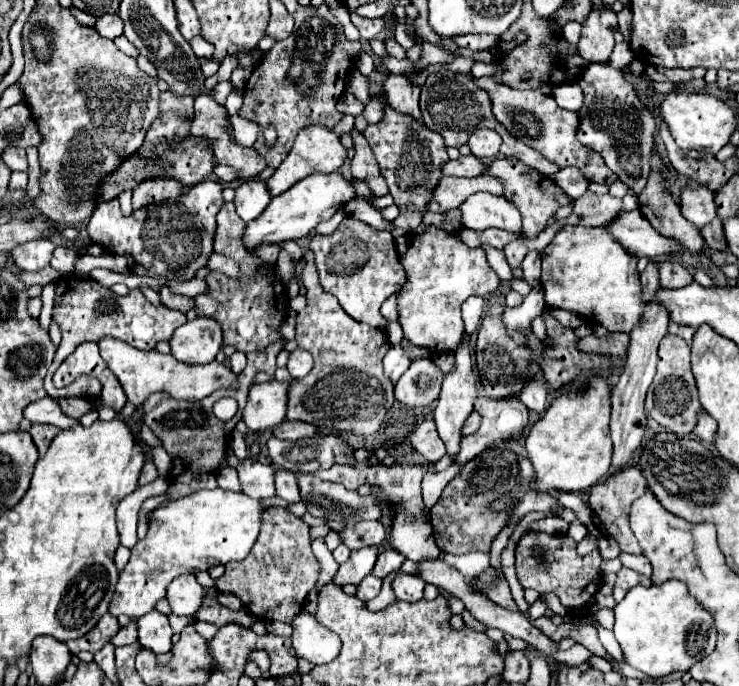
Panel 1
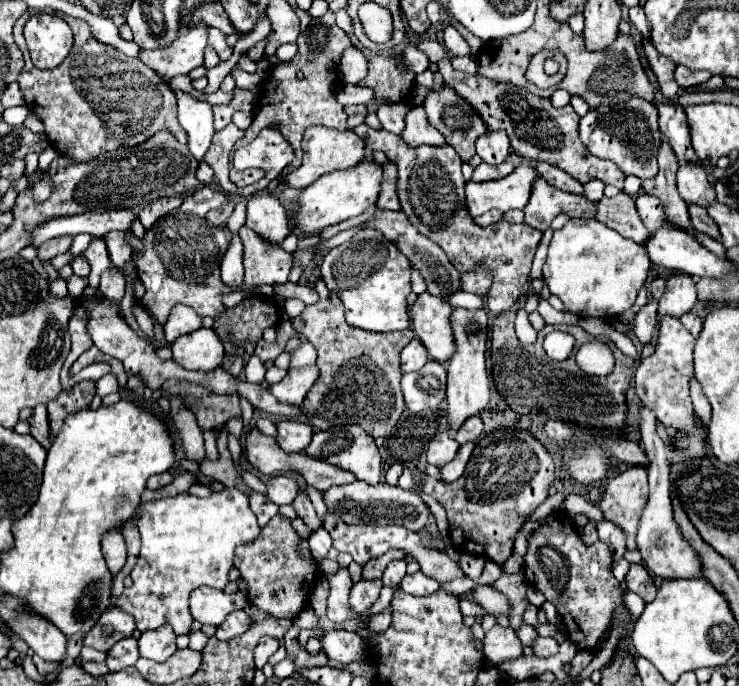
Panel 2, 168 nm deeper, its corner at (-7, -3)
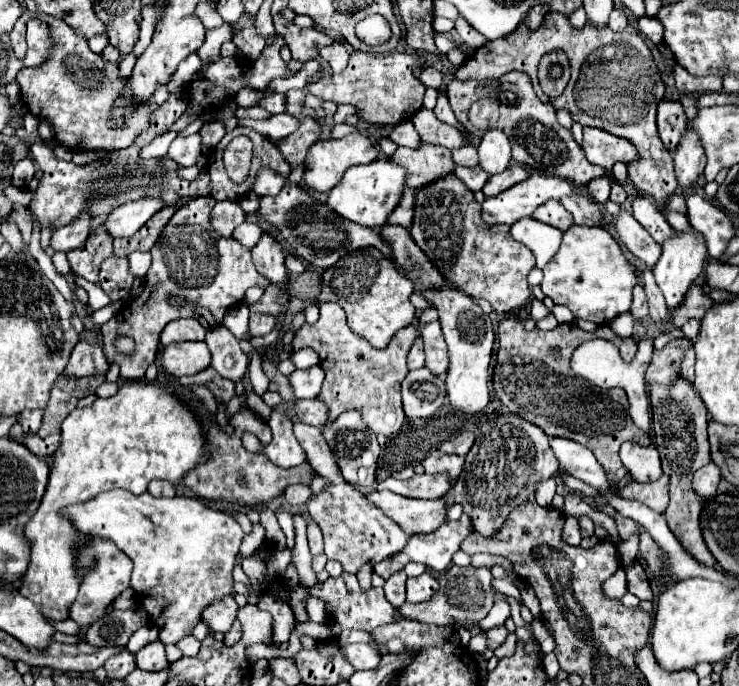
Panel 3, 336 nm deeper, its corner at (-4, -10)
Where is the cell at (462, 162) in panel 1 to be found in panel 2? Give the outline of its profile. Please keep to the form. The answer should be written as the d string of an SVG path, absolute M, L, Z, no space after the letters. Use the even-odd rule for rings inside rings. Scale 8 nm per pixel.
M506 161L506 163L502 163L502 165L496 165L496 167L492 167L492 165L486 165L486 163L480 163L476 169L474 169L474 173L472 173L472 181L492 181L492 179L502 179L502 177L506 177L508 173L512 173L512 169L514 169L514 165L510 163L510 161Z

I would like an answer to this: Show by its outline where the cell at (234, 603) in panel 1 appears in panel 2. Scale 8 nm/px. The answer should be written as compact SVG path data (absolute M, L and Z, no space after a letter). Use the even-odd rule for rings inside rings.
M198 587L190 595L190 613L200 623L220 625L228 613L244 609L248 603L244 591L226 595L224 591L212 587Z

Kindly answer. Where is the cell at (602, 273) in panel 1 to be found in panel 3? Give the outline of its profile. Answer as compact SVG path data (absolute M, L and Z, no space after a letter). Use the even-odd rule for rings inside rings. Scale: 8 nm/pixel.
M573 224L565 234L559 252L553 256L553 260L543 268L543 282L541 290L545 296L553 298L555 304L567 306L575 318L591 320L595 324L609 324L619 314L627 312L631 306L631 290L639 282L637 268L627 260L621 246L615 242L615 238L609 234L609 230L603 228L589 228L589 226L577 226Z

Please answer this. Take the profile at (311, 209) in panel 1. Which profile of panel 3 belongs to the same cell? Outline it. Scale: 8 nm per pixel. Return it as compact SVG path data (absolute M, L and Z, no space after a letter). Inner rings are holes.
M381 158L365 166L349 168L343 180L329 192L327 206L345 220L371 228L381 228L387 222L391 210L395 210L397 202L401 202L405 184L407 184L407 170L403 170L403 166L391 162L389 158Z

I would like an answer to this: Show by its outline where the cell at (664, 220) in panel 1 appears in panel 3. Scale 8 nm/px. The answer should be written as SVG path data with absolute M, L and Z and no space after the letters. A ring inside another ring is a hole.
M549 12L541 28L529 32L521 24L511 36L487 42L485 46L475 50L471 58L467 58L455 70L455 78L457 80L499 78L511 70L529 74L533 88L541 101L551 102L555 110L561 108L569 110L571 118L581 126L597 126L601 130L607 130L609 134L633 142L633 146L637 146L639 156L627 166L629 178L643 194L653 196L659 206L663 206L665 200L675 192L677 178L673 158L671 152L665 150L663 142L659 140L655 124L655 112L657 104L665 94L665 82L651 56L649 46L645 44L643 36L637 32L633 24L629 24L621 32L613 32L611 28L597 30L587 22L585 28L577 30L571 26L565 14ZM553 50L563 50L567 54L571 64L571 80L565 88L565 94L561 94L555 100L549 100L540 86L537 72L539 60Z

